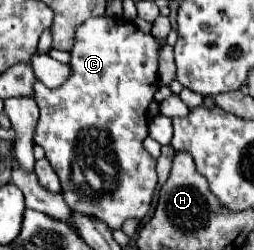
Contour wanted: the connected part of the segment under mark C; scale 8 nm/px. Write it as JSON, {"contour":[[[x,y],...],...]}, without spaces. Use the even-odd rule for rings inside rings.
{"contour":[[[91,18],[75,32],[75,44],[69,50],[69,78],[59,88],[47,88],[41,80],[33,84],[33,98],[41,112],[35,130],[35,144],[43,146],[47,160],[55,168],[69,208],[89,216],[99,216],[113,230],[121,228],[129,218],[143,220],[157,188],[157,160],[143,148],[143,140],[149,136],[147,108],[159,88],[157,48],[159,42],[151,34],[143,34],[125,18]]]}

